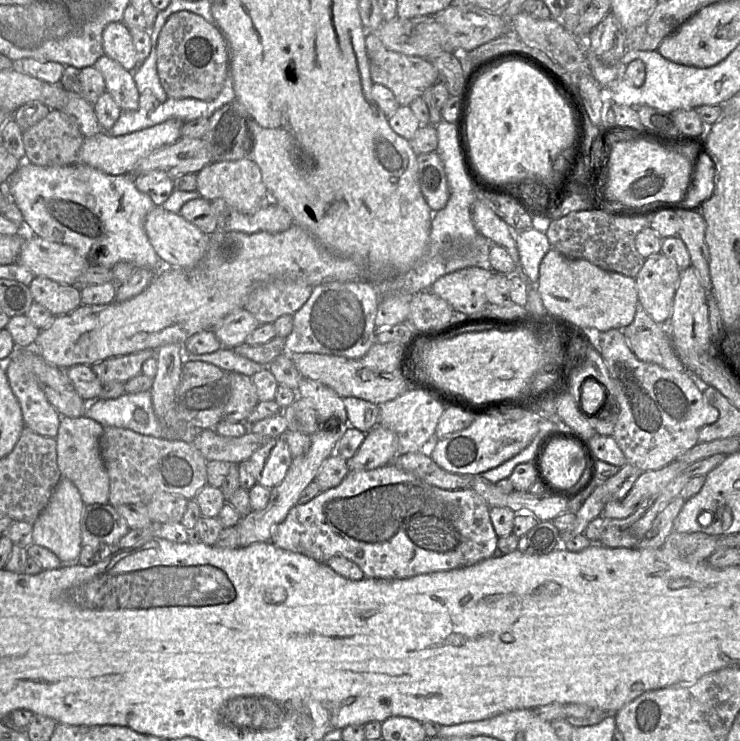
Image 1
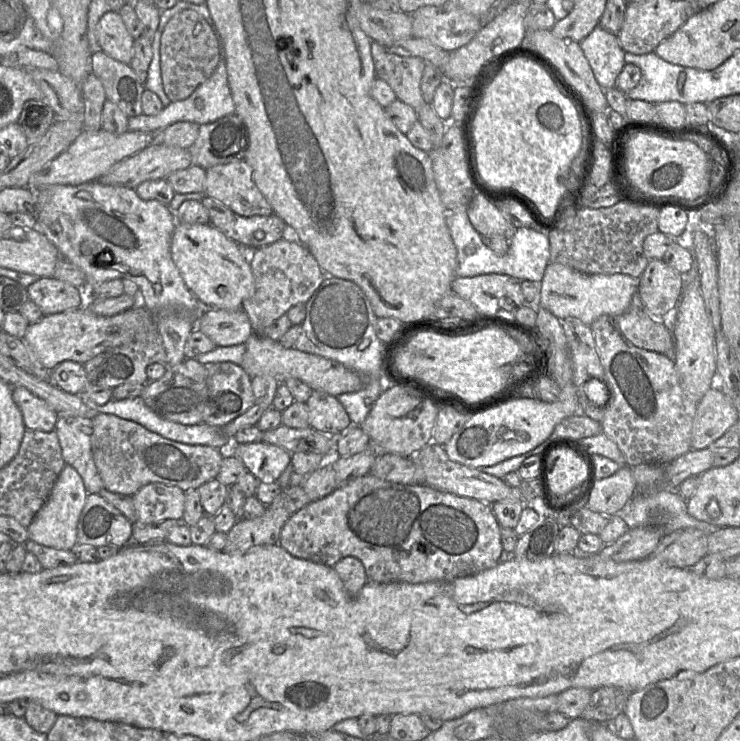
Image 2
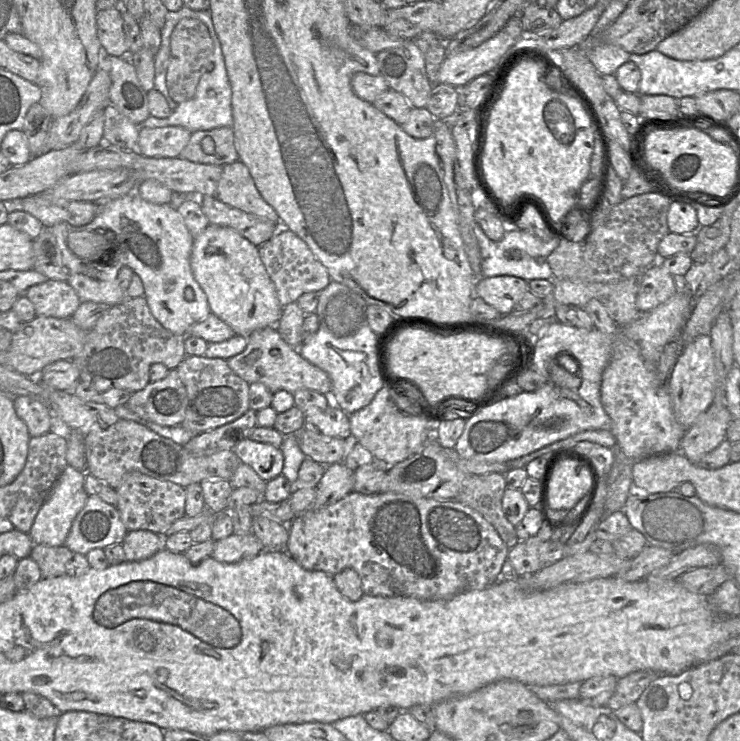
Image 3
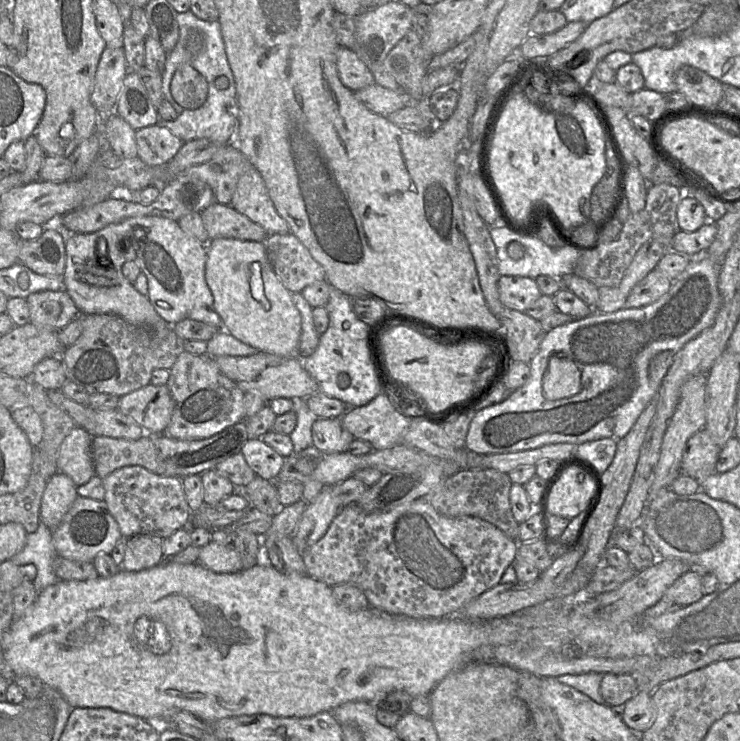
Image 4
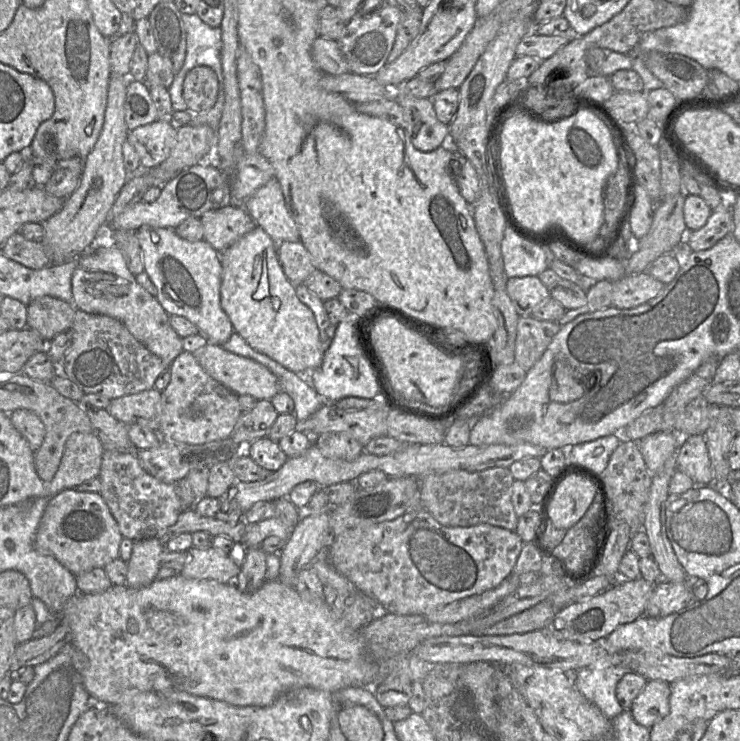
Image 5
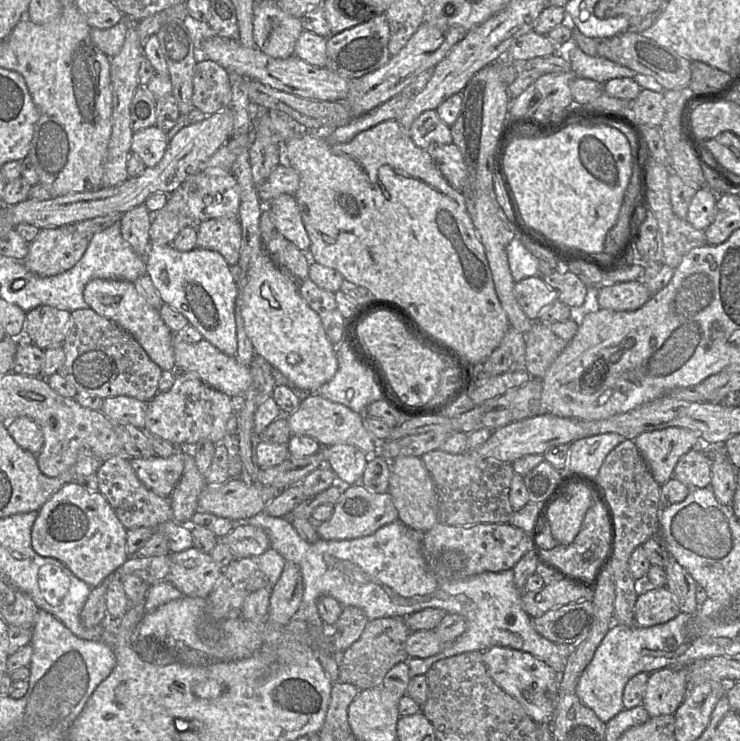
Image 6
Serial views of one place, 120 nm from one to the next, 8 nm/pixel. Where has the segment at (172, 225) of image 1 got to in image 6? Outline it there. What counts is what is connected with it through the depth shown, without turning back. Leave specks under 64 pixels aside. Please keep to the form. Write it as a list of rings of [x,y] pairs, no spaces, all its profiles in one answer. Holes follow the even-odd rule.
[[[268,208],[262,211],[259,223],[262,253],[247,273],[241,316],[256,355],[262,356],[280,371],[300,393],[316,393],[338,370],[336,346],[328,339],[319,315],[307,304],[299,288],[273,263],[264,250],[264,243],[276,231]]]

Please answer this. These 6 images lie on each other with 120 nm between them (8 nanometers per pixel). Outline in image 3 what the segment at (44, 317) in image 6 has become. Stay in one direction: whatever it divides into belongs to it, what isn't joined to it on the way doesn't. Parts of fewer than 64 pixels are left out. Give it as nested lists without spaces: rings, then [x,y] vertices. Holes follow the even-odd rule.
[[[48,279],[30,286],[25,295],[33,303],[37,316],[69,318],[82,303],[75,289],[61,280]]]

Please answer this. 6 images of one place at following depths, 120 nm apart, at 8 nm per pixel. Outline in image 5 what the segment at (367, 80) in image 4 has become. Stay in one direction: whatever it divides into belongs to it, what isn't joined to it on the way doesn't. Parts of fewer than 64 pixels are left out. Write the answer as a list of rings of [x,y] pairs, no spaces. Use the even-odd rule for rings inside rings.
[[[318,36],[312,44],[311,57],[322,73],[341,75],[348,72],[347,63],[337,41]]]

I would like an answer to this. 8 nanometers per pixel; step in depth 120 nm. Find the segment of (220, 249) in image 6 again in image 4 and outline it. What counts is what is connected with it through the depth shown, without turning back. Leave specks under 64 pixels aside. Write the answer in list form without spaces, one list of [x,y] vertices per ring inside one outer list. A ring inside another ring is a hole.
[[[212,203],[201,212],[209,240],[234,238],[265,242],[269,234],[258,224],[236,211],[230,204]]]

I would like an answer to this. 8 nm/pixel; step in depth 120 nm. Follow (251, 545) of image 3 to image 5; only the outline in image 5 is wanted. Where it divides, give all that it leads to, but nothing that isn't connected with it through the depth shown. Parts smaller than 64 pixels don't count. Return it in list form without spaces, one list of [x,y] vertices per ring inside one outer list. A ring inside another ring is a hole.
[[[213,546],[206,549],[191,547],[186,553],[186,563],[179,572],[184,577],[230,583],[240,572],[240,567],[230,555]]]

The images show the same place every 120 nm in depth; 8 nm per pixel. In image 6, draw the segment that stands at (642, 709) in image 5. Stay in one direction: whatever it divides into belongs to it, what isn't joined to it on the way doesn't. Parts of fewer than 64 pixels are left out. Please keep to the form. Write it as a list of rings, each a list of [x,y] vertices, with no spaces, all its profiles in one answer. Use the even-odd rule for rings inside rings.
[[[662,668],[649,674],[642,705],[650,717],[673,715],[688,690],[685,668]]]

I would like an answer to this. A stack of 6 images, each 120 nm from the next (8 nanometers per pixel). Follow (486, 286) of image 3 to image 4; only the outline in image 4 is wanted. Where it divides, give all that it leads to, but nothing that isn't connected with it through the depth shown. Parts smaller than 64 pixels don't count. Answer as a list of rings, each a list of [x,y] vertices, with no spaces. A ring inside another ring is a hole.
[[[501,276],[498,292],[505,307],[520,312],[524,312],[542,295],[535,279],[521,276]]]

